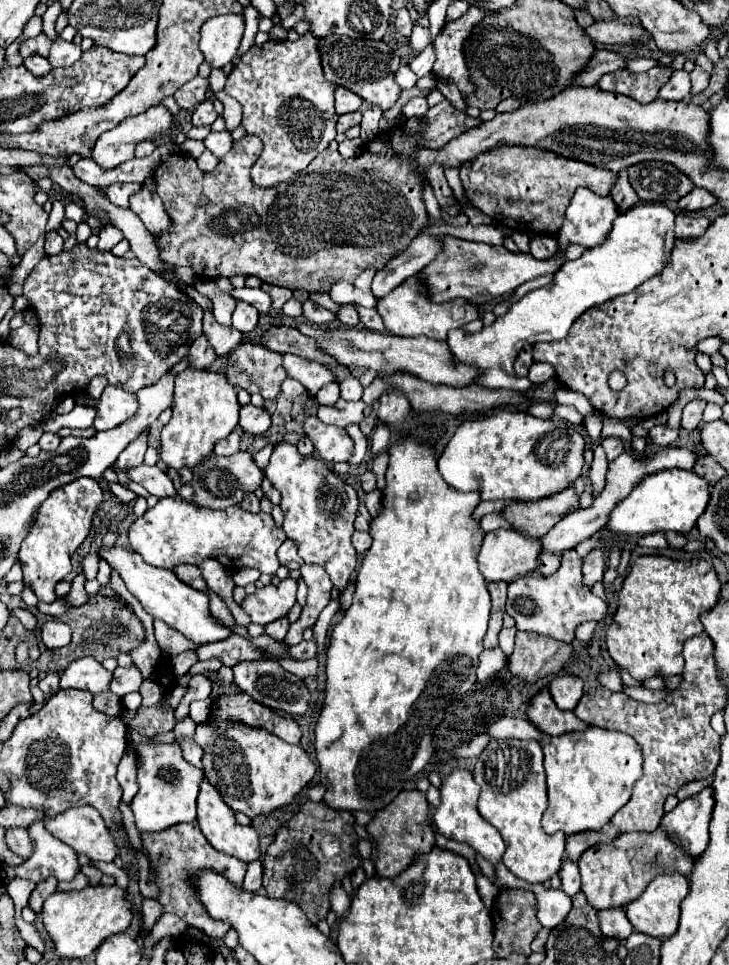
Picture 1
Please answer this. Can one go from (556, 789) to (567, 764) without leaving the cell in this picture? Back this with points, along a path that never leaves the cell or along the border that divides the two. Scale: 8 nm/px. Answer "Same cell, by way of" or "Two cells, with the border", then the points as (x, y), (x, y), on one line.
Same cell, by way of (566, 780)

